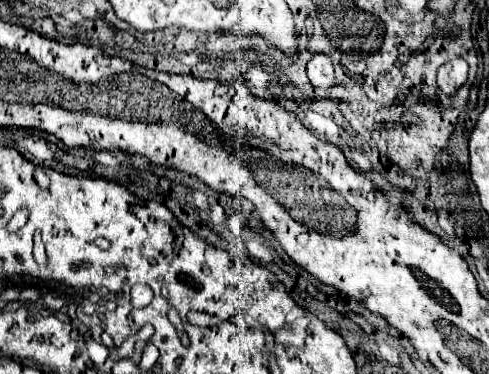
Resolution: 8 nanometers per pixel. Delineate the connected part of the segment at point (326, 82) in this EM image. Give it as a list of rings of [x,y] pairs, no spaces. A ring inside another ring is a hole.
[[[313,56],[307,64],[307,76],[317,88],[327,88],[334,80],[334,67],[329,56]]]

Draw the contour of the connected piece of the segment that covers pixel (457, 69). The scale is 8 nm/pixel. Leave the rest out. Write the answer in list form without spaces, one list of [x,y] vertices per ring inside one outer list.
[[[467,62],[461,64],[443,64],[437,70],[437,86],[445,94],[453,94],[467,80]]]

